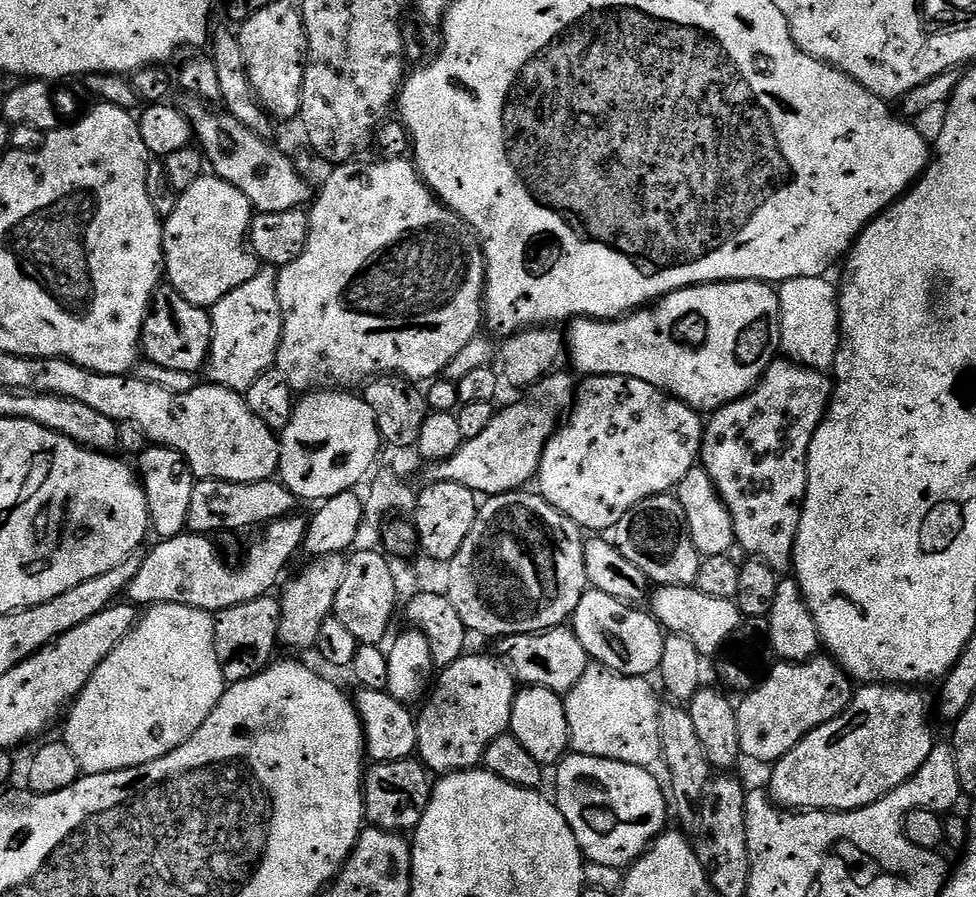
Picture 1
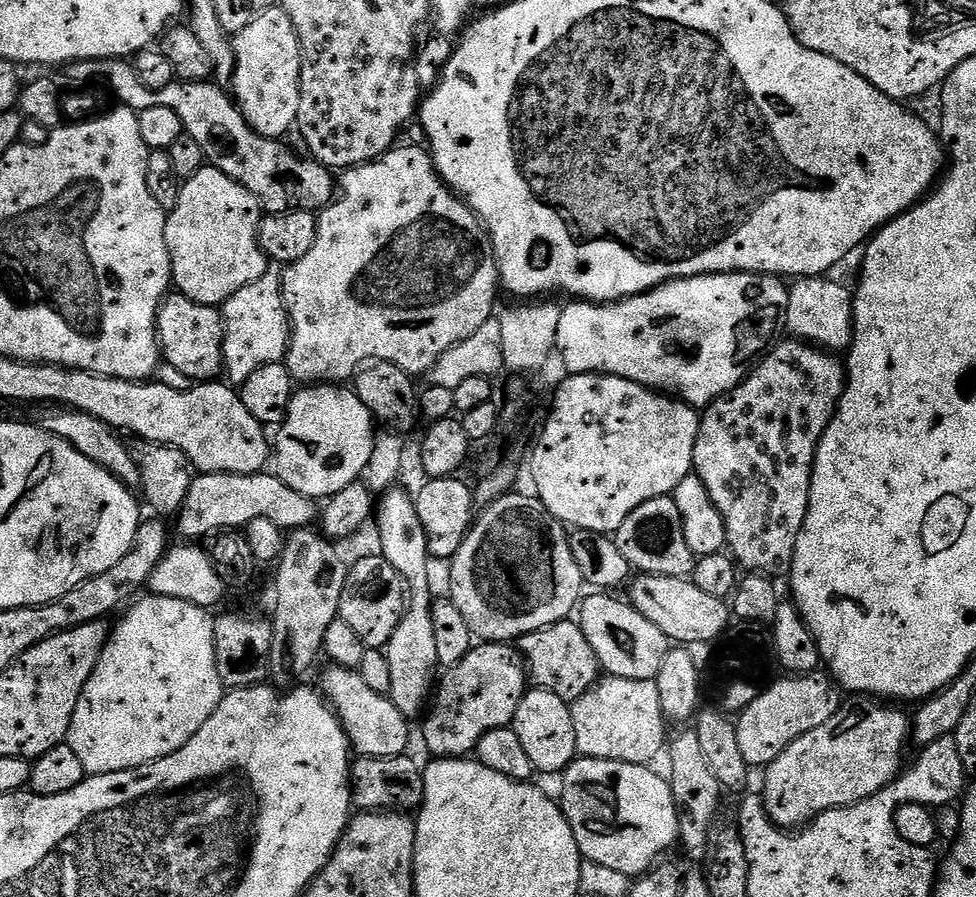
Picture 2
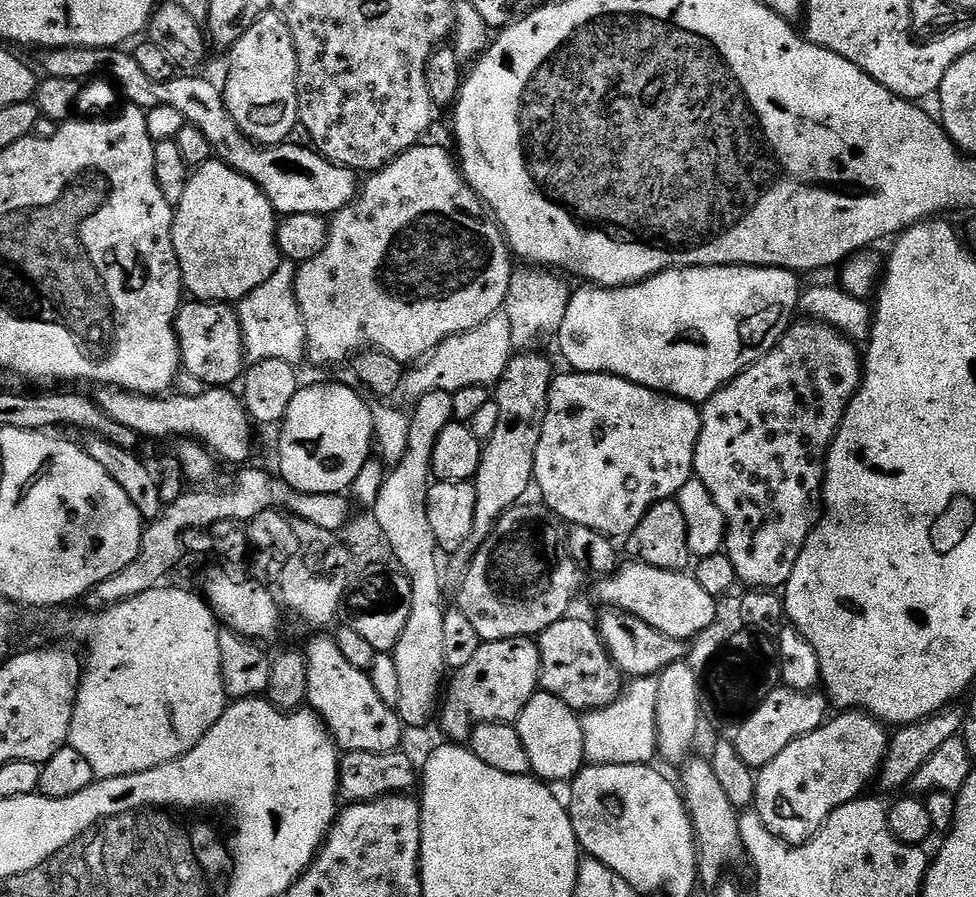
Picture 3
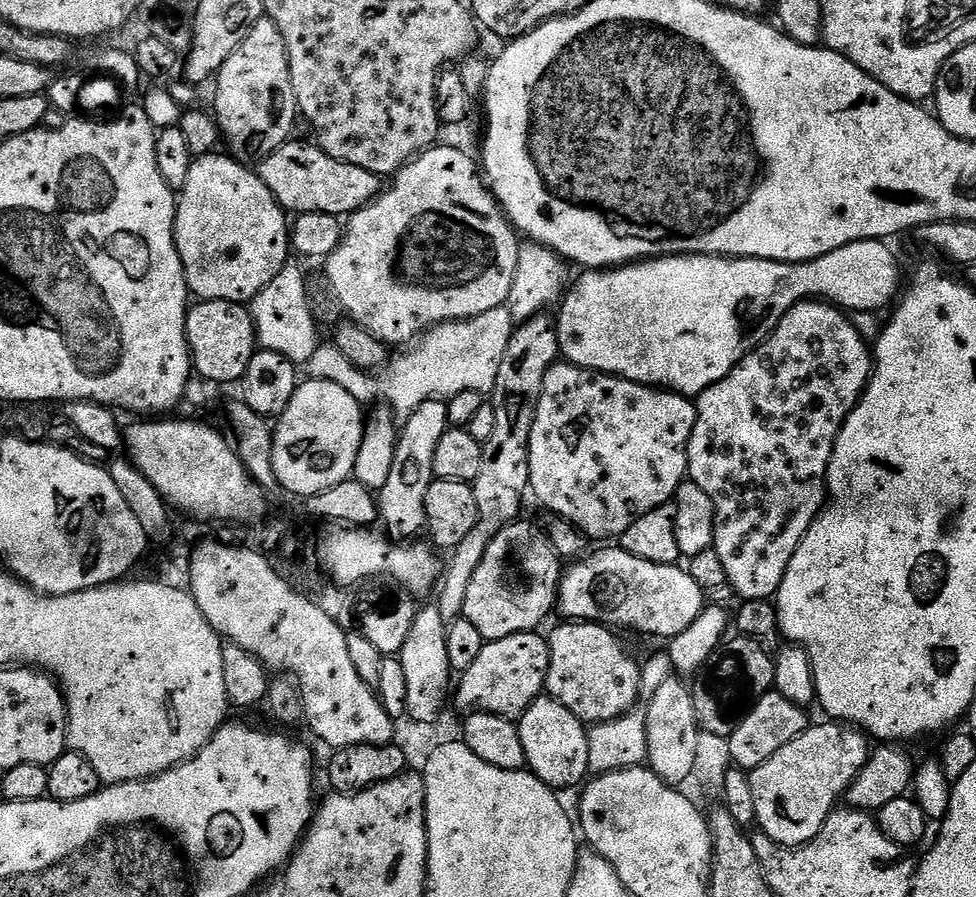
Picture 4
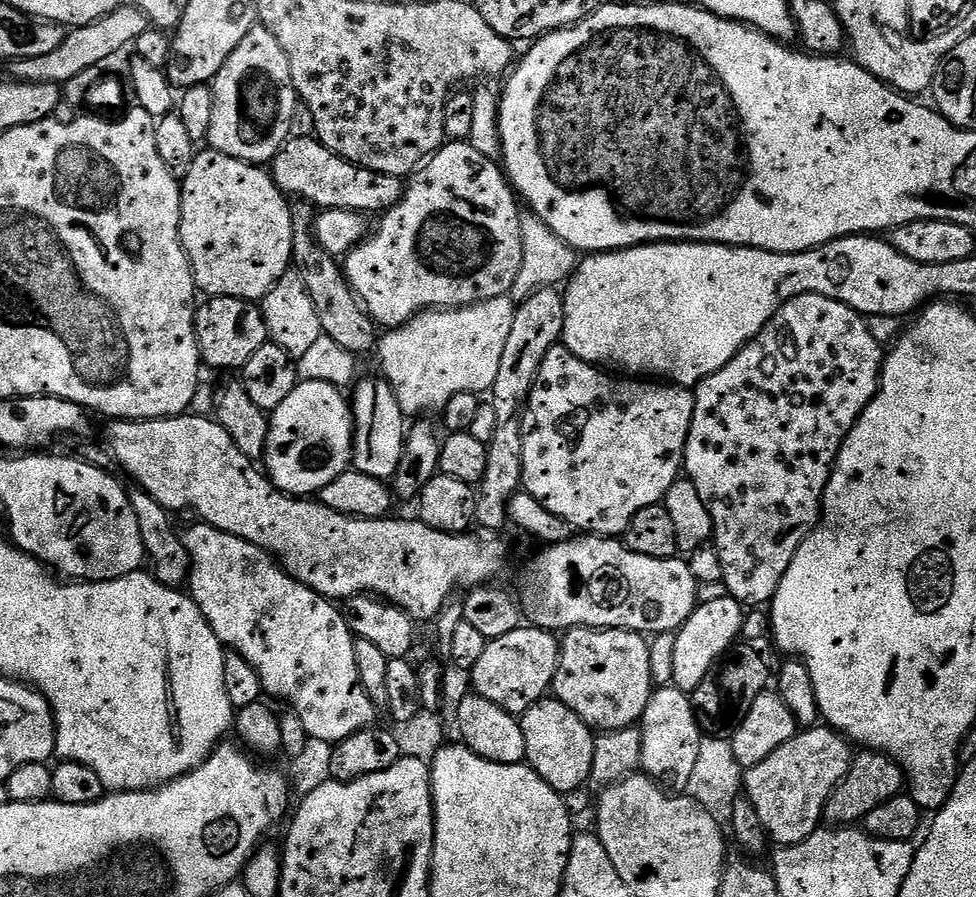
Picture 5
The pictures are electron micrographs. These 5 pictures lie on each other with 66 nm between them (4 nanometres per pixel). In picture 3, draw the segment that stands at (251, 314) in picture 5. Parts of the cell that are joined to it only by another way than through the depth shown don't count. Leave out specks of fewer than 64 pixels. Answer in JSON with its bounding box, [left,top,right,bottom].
[174,302,246,388]

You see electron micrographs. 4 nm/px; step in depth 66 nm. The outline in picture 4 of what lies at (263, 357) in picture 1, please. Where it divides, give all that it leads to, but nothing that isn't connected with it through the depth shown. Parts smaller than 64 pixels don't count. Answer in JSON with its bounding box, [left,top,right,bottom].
[250,262,322,366]

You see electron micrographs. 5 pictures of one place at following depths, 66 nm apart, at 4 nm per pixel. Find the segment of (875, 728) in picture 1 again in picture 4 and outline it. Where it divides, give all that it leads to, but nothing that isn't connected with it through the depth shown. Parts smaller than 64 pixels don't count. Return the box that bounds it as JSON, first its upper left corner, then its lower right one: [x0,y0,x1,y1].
[750,722,870,848]

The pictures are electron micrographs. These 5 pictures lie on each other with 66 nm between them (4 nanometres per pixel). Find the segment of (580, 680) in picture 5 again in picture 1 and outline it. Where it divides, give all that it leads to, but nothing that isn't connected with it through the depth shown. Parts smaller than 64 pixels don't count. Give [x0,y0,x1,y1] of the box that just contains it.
[499,626,590,694]

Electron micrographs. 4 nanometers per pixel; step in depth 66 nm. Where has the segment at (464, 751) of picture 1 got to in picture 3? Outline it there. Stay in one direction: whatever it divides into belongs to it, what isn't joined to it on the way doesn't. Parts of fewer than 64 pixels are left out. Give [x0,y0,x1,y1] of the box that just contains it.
[438,636,540,742]

